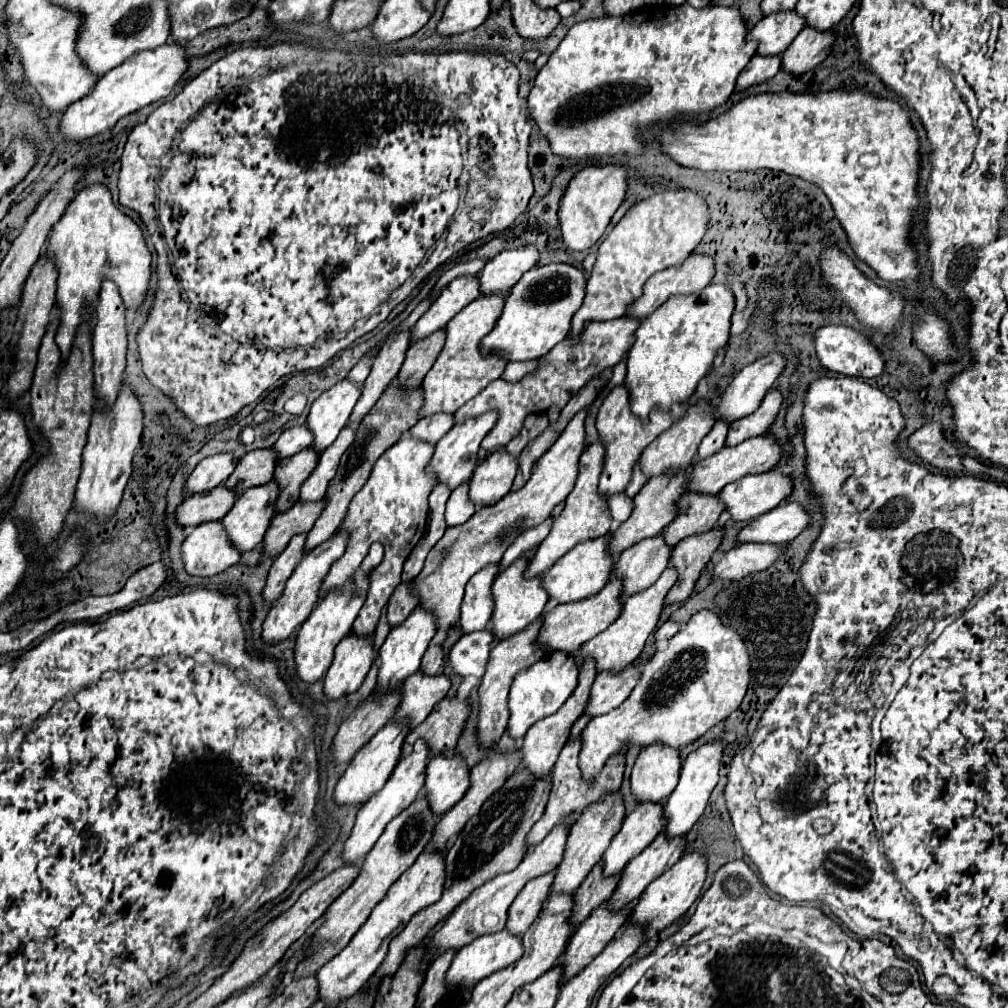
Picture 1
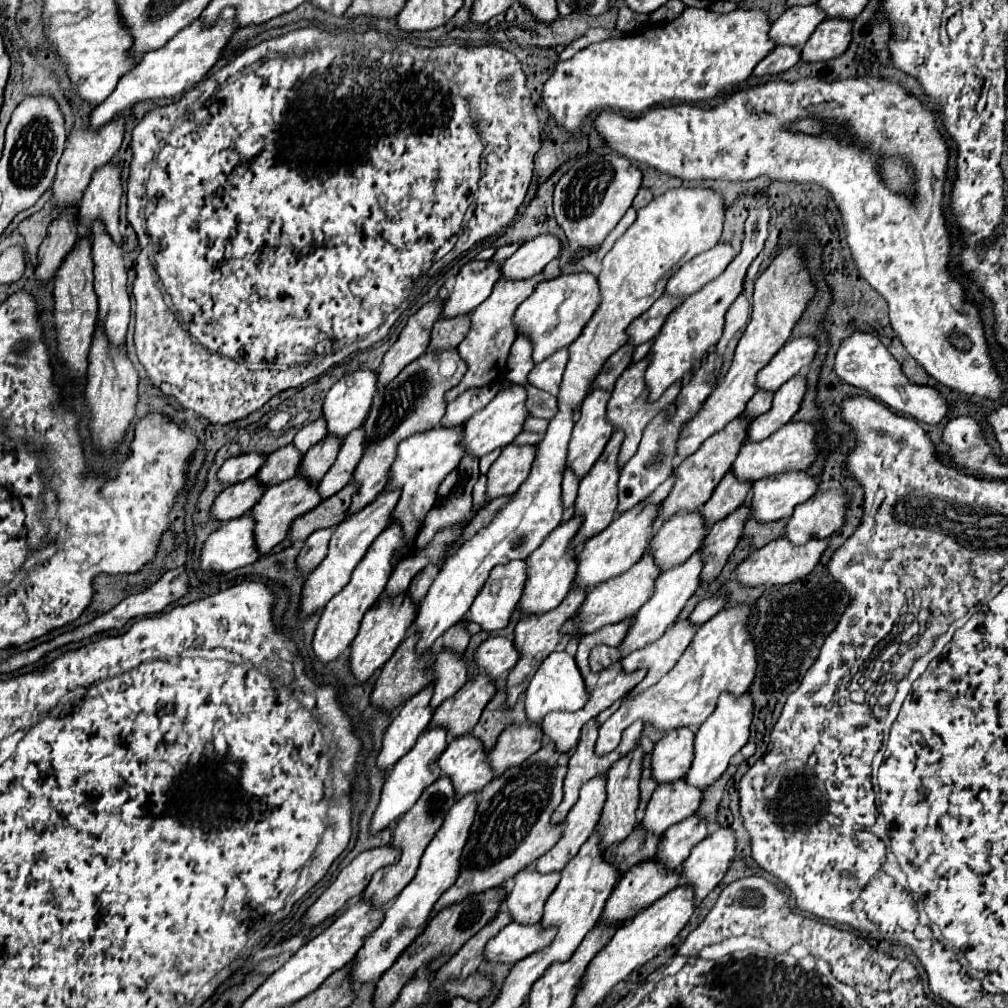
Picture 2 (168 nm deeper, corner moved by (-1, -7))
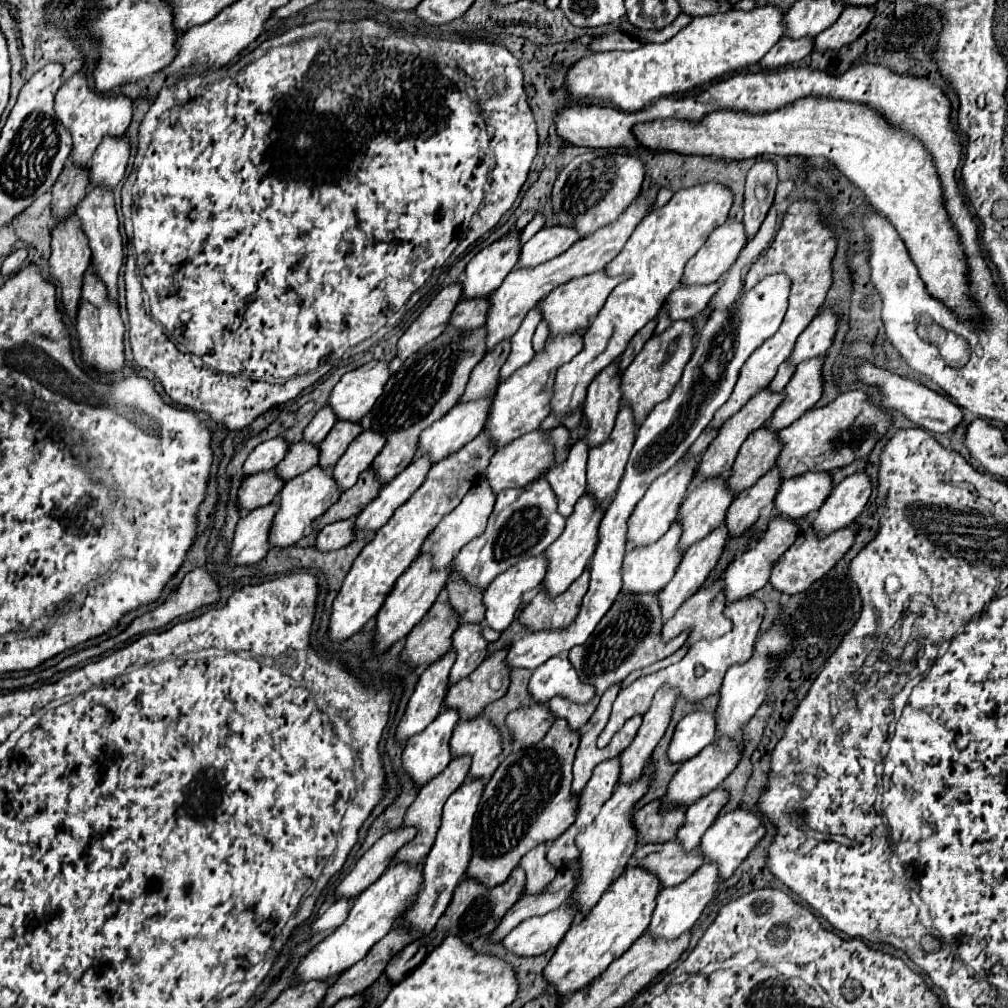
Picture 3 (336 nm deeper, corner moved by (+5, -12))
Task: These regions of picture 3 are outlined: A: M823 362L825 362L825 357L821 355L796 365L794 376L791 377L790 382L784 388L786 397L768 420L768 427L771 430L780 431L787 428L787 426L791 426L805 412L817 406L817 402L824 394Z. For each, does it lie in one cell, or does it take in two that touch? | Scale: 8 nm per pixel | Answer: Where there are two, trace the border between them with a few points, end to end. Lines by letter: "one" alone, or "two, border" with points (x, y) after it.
A: one

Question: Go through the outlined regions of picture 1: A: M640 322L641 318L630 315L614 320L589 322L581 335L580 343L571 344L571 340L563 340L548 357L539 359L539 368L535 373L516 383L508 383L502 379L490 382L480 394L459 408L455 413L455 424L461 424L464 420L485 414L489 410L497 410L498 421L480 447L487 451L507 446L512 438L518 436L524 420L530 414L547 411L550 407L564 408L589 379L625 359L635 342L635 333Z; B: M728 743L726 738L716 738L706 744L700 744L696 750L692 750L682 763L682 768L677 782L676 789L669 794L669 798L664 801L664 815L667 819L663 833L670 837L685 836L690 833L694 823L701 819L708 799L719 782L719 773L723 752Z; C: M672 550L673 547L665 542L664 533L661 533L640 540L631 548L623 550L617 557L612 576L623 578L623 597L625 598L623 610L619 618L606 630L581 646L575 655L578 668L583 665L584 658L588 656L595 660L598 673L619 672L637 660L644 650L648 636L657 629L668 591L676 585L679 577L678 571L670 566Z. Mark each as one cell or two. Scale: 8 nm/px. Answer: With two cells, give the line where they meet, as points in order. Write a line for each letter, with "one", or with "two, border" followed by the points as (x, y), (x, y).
A: one
B: one
C: two, border (670, 566), (645, 588), (637, 590), (625, 598)

